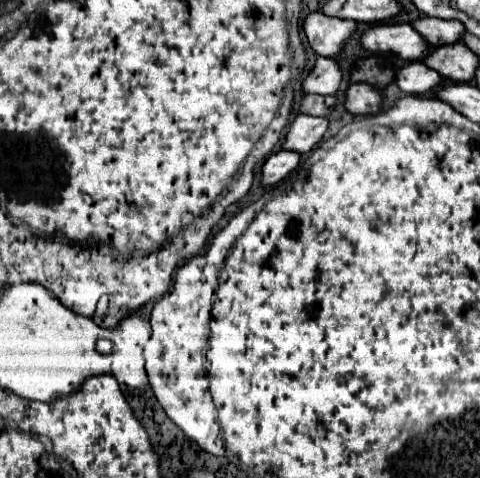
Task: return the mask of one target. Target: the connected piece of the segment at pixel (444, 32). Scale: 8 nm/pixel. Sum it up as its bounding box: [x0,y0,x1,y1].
[410,17,464,47]

